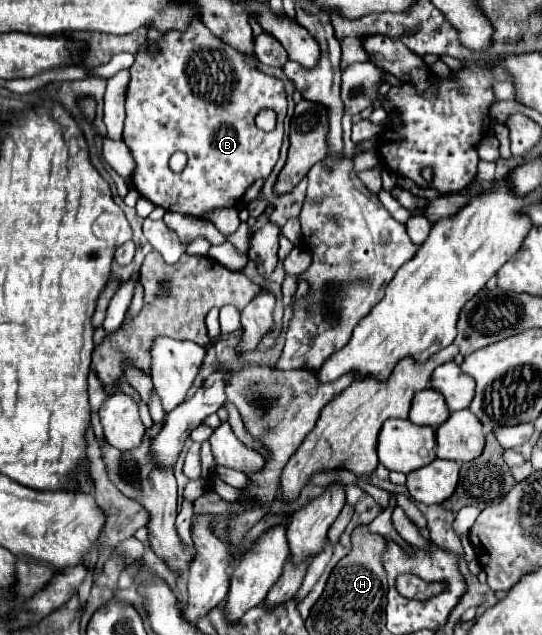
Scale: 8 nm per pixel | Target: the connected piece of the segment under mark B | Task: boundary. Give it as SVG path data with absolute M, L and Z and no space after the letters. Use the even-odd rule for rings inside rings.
M199 19L191 21L191 25L187 27L187 31L167 31L167 35L163 33L163 37L155 41L155 47L159 49L157 55L151 55L147 51L147 47L149 47L149 43L143 43L139 47L139 51L135 55L135 63L131 65L131 83L129 83L129 91L127 91L127 103L125 103L127 119L125 119L125 131L123 131L123 141L131 149L131 153L135 157L135 163L137 163L137 169L133 173L133 181L135 181L135 187L137 187L139 195L143 195L145 199L149 199L153 205L163 207L165 211L177 211L177 213L191 215L191 217L201 217L203 213L207 213L211 209L233 207L233 205L241 203L247 187L253 181L257 181L257 179L267 179L269 173L271 173L271 169L275 167L275 163L279 159L279 149L281 149L281 141L283 141L283 119L285 119L285 113L287 113L287 93L285 93L283 81L277 79L277 77L271 77L271 75L265 75L265 73L253 69L247 63L247 55L245 53L235 51L229 43L221 41L219 37L215 37ZM261 109L273 109L277 113L277 127L271 133L265 133L259 127L255 127L255 115ZM175 151L183 151L187 155L187 165L185 165L185 169L181 173L173 173L169 169L169 165L167 165L169 157Z

